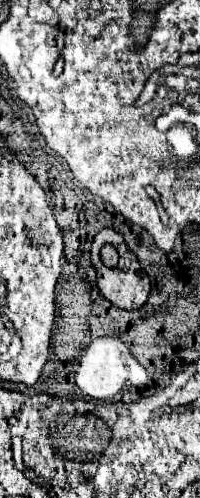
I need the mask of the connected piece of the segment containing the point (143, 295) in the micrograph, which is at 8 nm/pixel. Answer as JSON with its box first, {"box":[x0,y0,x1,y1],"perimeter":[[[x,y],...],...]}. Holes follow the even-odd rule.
{"box":[92,229,150,311],"perimeter":[[[102,229],[102,231],[94,237],[94,243],[92,243],[92,263],[94,263],[94,269],[96,269],[96,273],[98,273],[98,289],[100,289],[100,293],[102,293],[112,305],[116,305],[116,307],[120,307],[120,309],[134,311],[134,309],[140,309],[140,307],[148,301],[148,295],[150,295],[150,279],[148,279],[148,275],[142,271],[136,255],[126,247],[126,243],[124,243],[124,239],[122,239],[122,235],[120,235],[118,231],[114,231],[114,229]],[[106,243],[114,245],[114,247],[118,249],[118,253],[120,253],[120,261],[118,261],[118,267],[116,267],[116,269],[108,269],[108,267],[104,267],[102,261],[100,261],[100,249],[102,249]]]}

